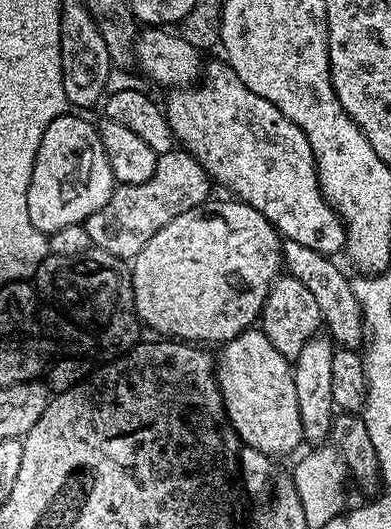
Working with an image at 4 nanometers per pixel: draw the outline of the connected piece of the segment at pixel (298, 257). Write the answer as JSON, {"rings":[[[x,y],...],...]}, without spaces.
{"rings":[[[285,240],[282,245],[282,261],[287,272],[297,277],[318,299],[321,307],[323,324],[327,334],[340,347],[356,347],[365,340],[366,326],[364,312],[360,310],[360,303],[352,290],[353,282],[335,265],[331,256],[314,251],[310,247],[302,247],[302,243]]]}

